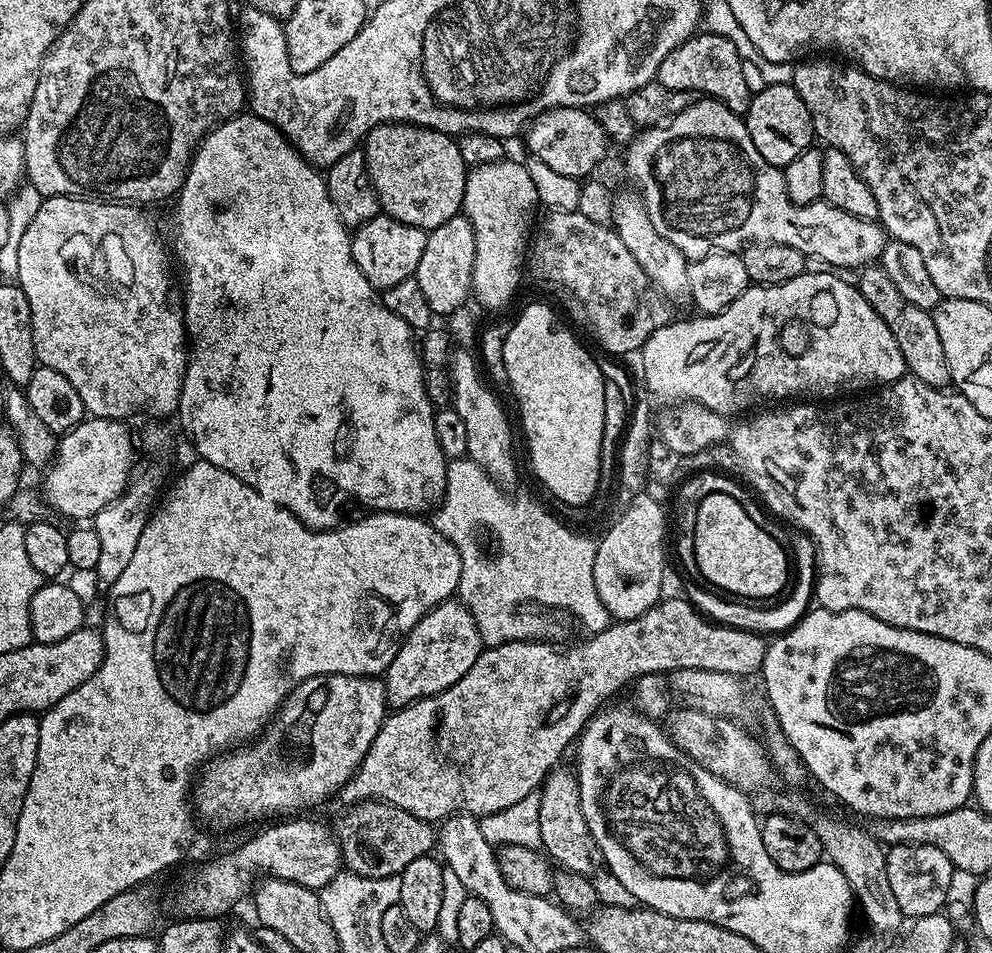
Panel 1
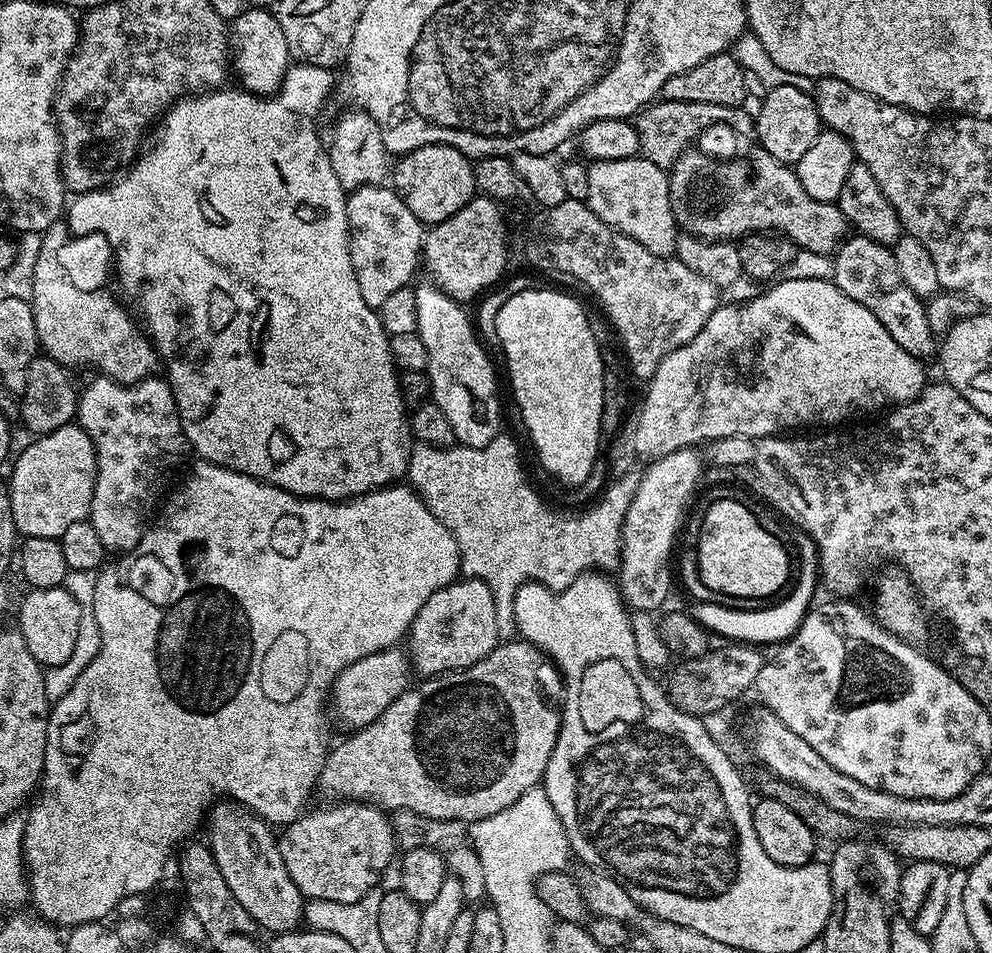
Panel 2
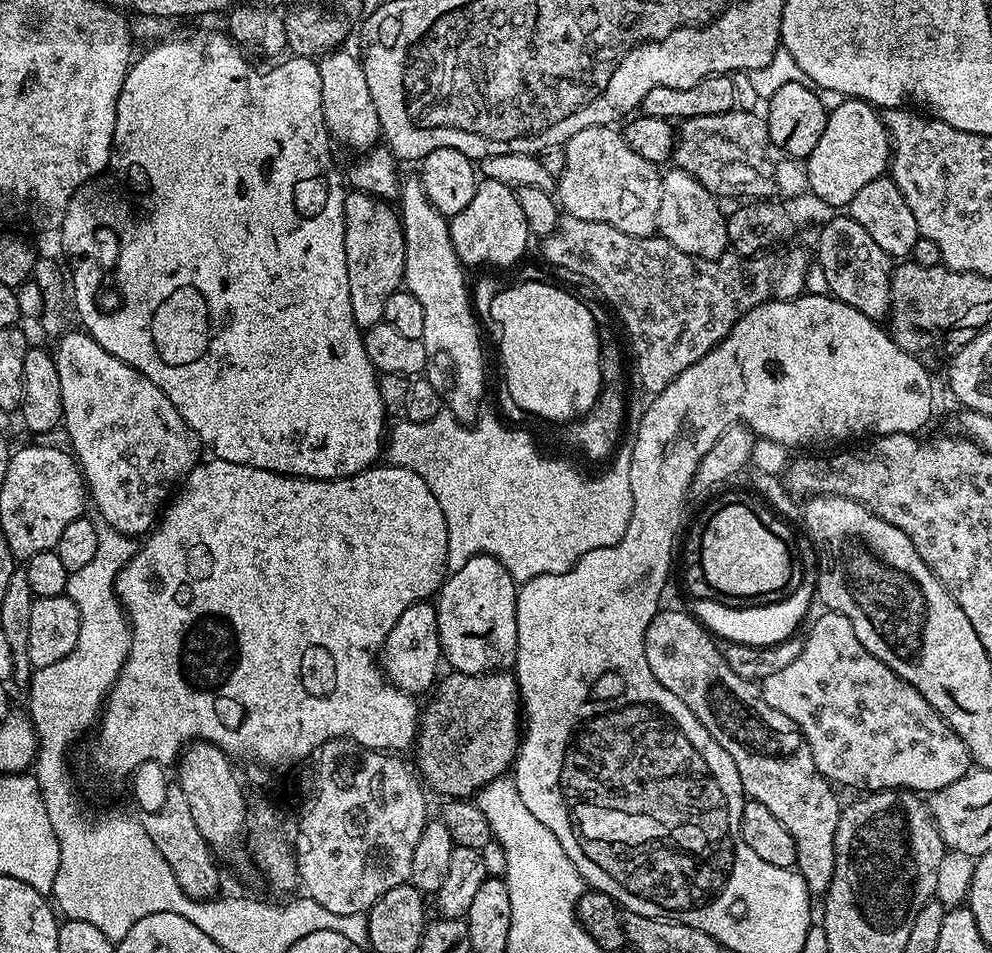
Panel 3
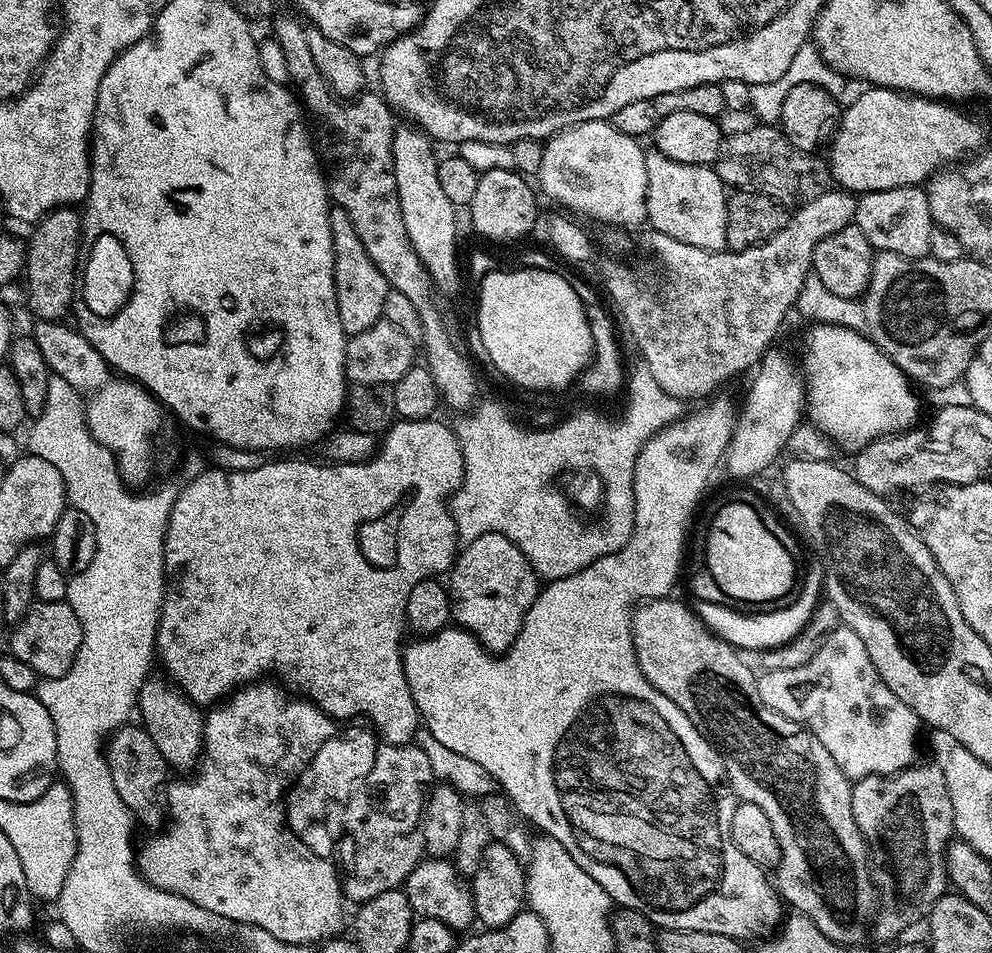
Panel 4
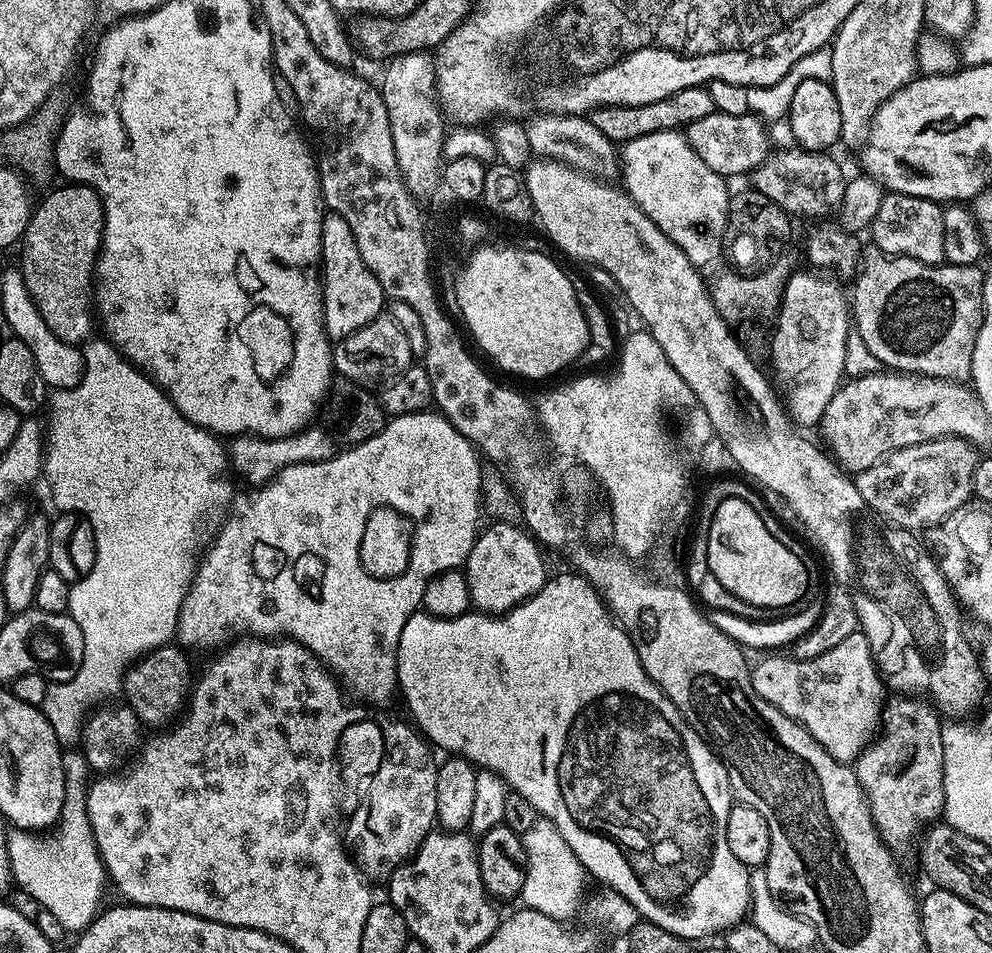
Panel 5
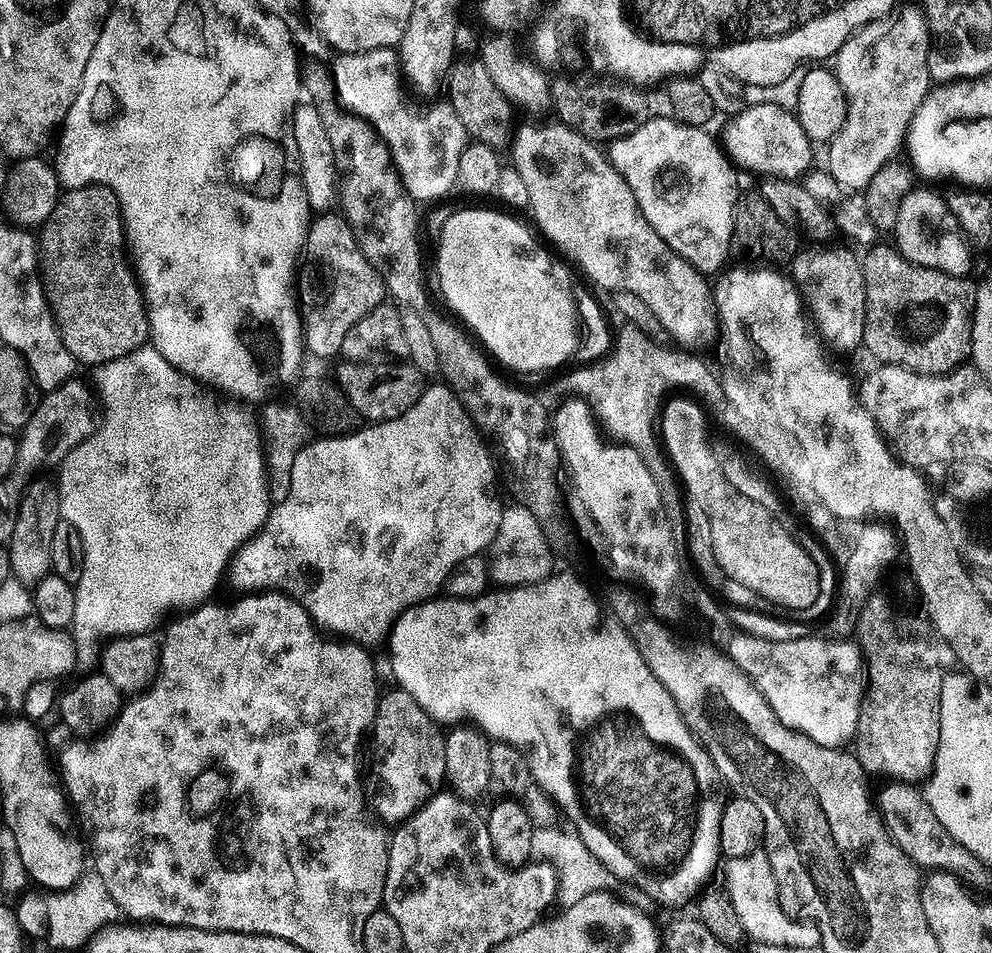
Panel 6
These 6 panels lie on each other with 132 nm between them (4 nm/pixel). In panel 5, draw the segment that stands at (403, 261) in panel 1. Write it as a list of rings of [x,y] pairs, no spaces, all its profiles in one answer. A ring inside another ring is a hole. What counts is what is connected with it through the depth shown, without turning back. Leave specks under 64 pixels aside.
[[[335,214],[325,215],[320,238],[320,266],[324,293],[324,327],[329,333],[349,336],[354,330],[366,326],[386,308],[386,297],[378,278],[362,262],[358,242],[346,226],[346,218]]]

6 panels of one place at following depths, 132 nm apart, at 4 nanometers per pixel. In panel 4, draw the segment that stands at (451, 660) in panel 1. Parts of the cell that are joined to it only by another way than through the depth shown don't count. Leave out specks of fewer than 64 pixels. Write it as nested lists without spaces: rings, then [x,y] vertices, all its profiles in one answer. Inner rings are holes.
[[[487,532],[459,549],[447,573],[446,587],[452,598],[452,620],[476,637],[487,652],[503,654],[518,638],[542,584],[526,554],[510,538]]]

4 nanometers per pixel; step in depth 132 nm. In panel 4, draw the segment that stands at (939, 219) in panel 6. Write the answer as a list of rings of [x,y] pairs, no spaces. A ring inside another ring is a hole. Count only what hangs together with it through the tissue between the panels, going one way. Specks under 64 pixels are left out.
[[[902,186],[890,190],[865,192],[856,201],[855,226],[866,234],[876,252],[902,254],[911,260],[923,260],[930,250],[934,221],[927,191],[920,186]]]

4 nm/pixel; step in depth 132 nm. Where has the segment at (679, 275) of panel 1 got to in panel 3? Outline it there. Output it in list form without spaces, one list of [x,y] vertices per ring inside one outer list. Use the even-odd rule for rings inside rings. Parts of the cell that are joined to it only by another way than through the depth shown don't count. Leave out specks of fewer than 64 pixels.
[[[595,124],[563,145],[565,168],[558,178],[558,204],[567,215],[614,226],[631,236],[655,236],[661,173],[634,150],[615,127]]]

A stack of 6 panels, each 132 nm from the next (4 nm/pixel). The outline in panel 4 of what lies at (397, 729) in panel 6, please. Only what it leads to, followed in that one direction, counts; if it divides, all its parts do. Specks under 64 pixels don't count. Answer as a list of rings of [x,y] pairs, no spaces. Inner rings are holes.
[[[384,742],[379,745],[374,768],[342,808],[345,832],[340,842],[338,840],[338,856],[340,852],[338,864],[344,875],[342,887],[345,901],[352,903],[353,900],[353,905],[359,906],[370,898],[378,898],[378,894],[397,891],[407,881],[408,875],[416,869],[416,865],[425,859],[424,819],[428,796],[433,787],[434,777],[429,759],[415,742],[410,744]]]

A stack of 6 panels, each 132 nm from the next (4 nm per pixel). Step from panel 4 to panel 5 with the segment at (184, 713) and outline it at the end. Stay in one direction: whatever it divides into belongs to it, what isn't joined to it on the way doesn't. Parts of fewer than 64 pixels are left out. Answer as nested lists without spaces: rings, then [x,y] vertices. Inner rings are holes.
[[[169,642],[152,652],[144,653],[129,664],[124,673],[122,696],[140,719],[141,725],[167,725],[181,711],[182,701],[190,690],[187,655],[189,656],[189,653],[183,647]]]

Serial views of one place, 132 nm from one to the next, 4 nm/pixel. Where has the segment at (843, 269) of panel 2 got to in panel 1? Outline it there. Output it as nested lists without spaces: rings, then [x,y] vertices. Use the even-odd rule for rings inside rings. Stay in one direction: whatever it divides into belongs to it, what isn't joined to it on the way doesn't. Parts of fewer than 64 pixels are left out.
[[[865,267],[859,276],[860,293],[866,298],[866,302],[870,302],[878,318],[886,322],[890,334],[894,334],[902,350],[907,375],[918,378],[918,382],[926,382],[926,386],[931,388],[947,389],[952,384],[950,366],[946,366],[946,350],[942,350],[942,338],[938,338],[938,326],[934,326],[932,312],[922,310],[922,306],[914,306],[914,302],[906,302],[906,298],[902,298],[882,267]]]

